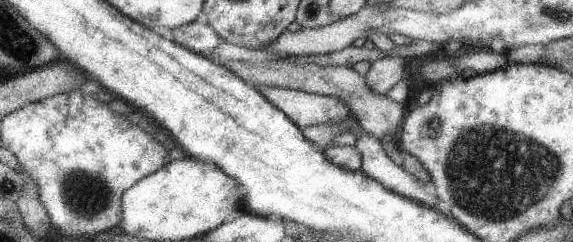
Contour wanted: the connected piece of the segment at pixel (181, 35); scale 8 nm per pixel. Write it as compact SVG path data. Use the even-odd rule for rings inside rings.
M197 21L172 28L172 42L188 50L209 57L214 48L222 42L221 36L210 26Z

